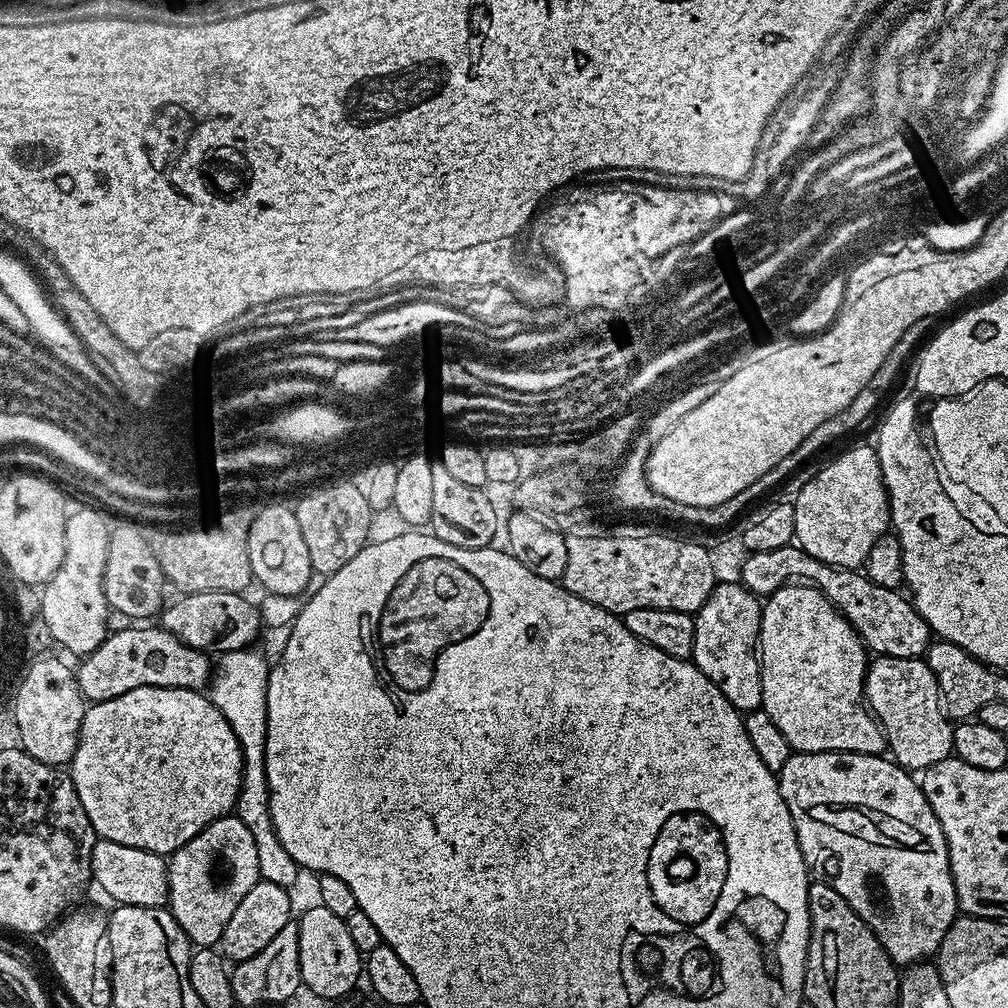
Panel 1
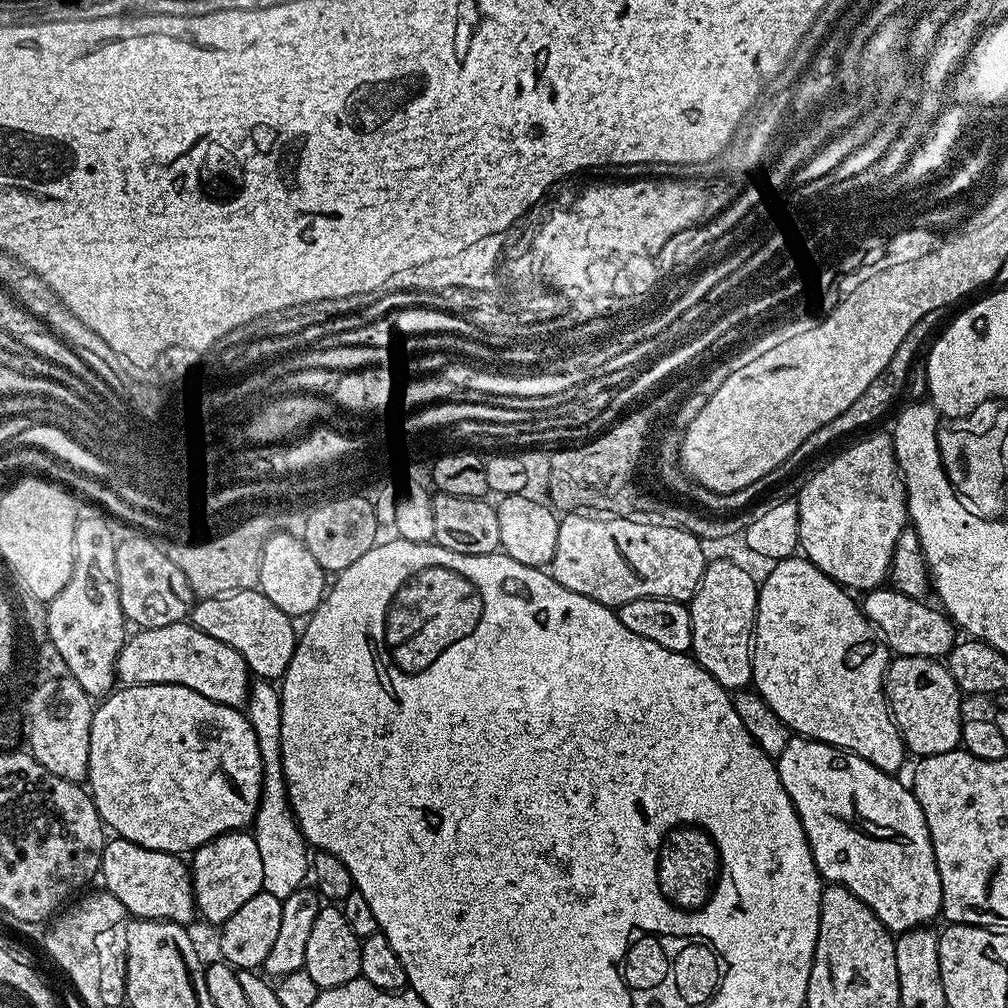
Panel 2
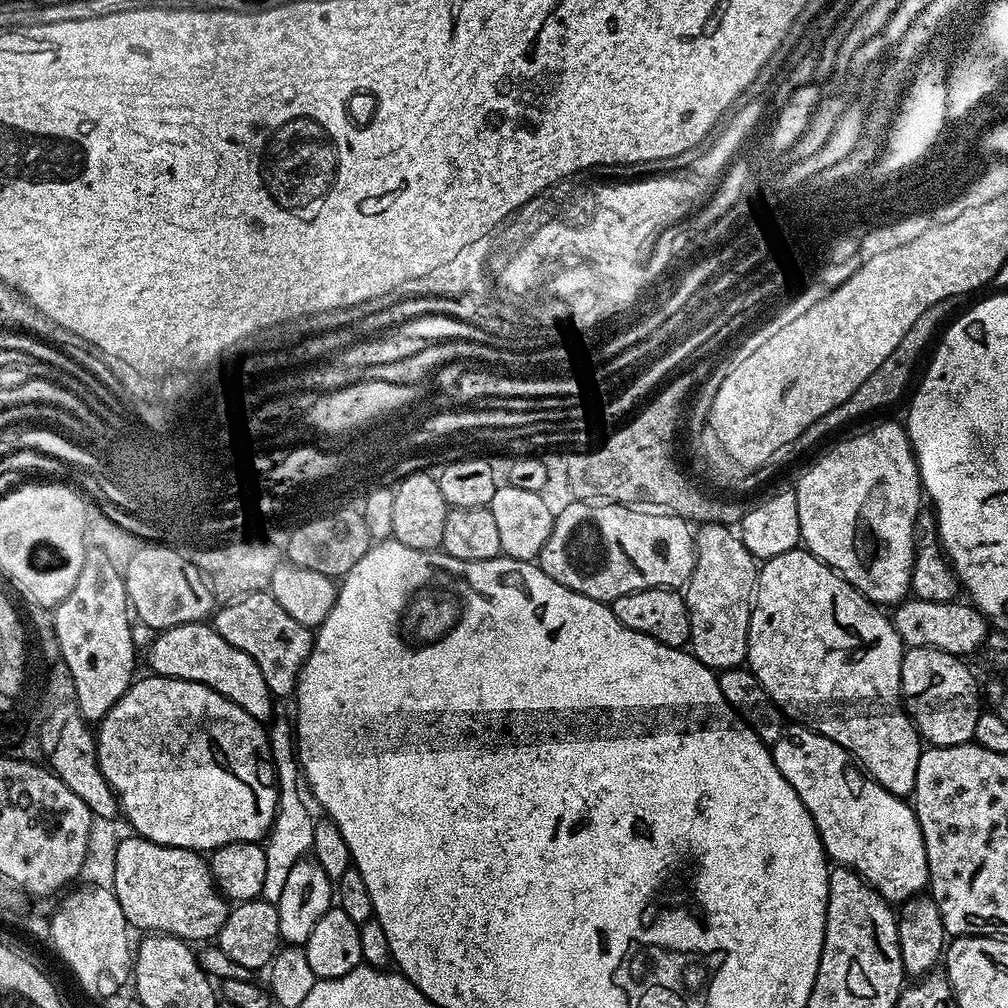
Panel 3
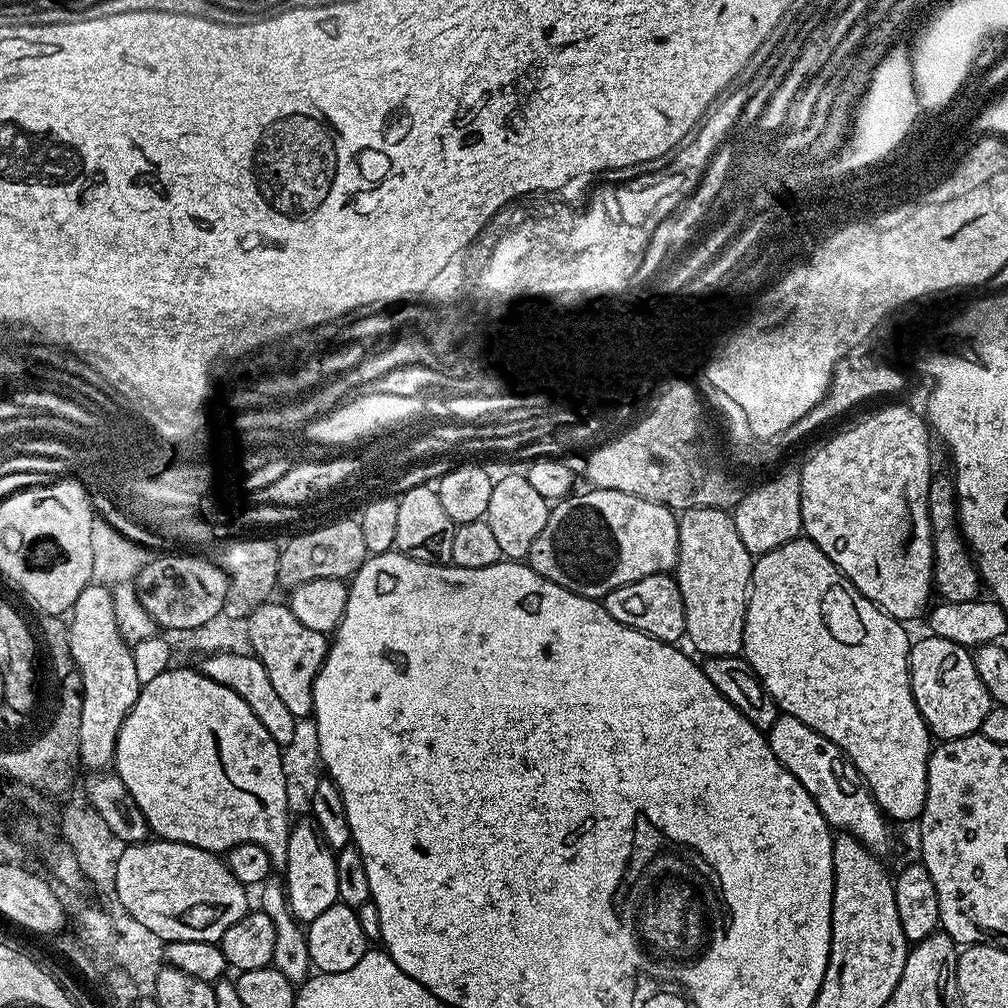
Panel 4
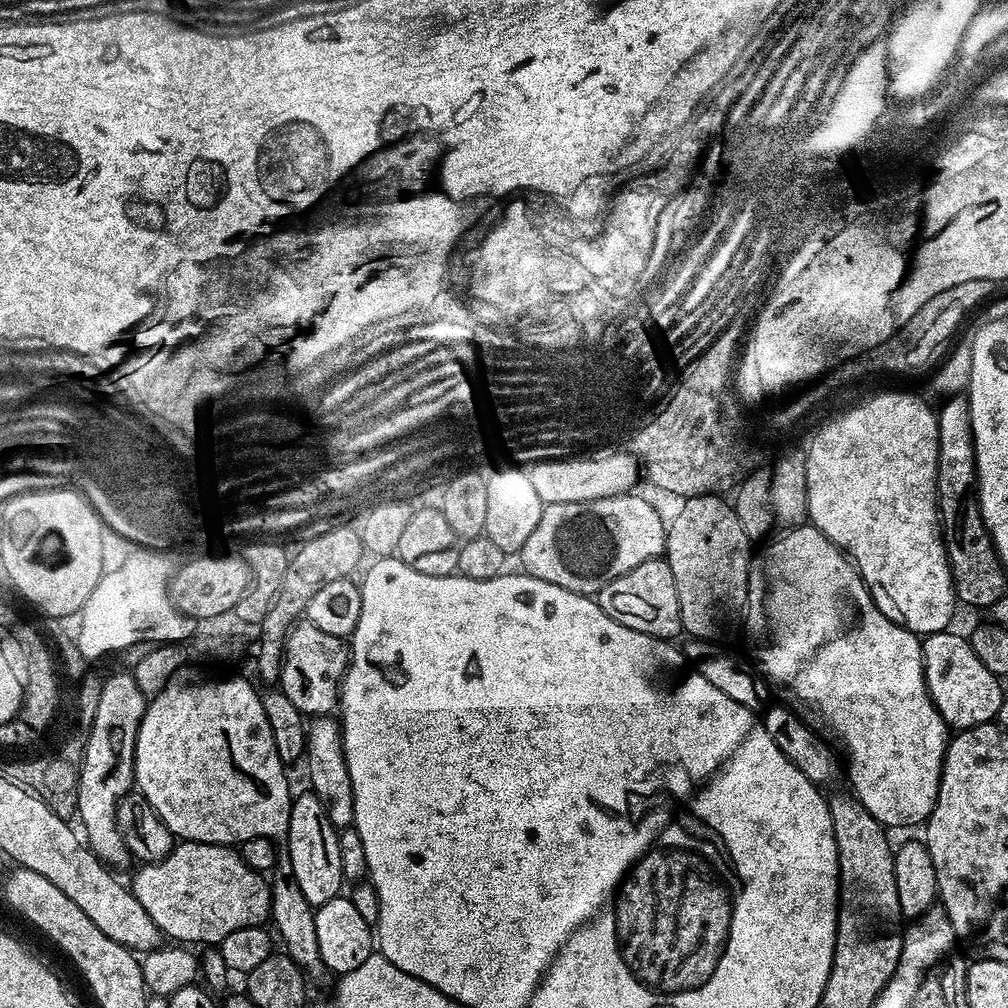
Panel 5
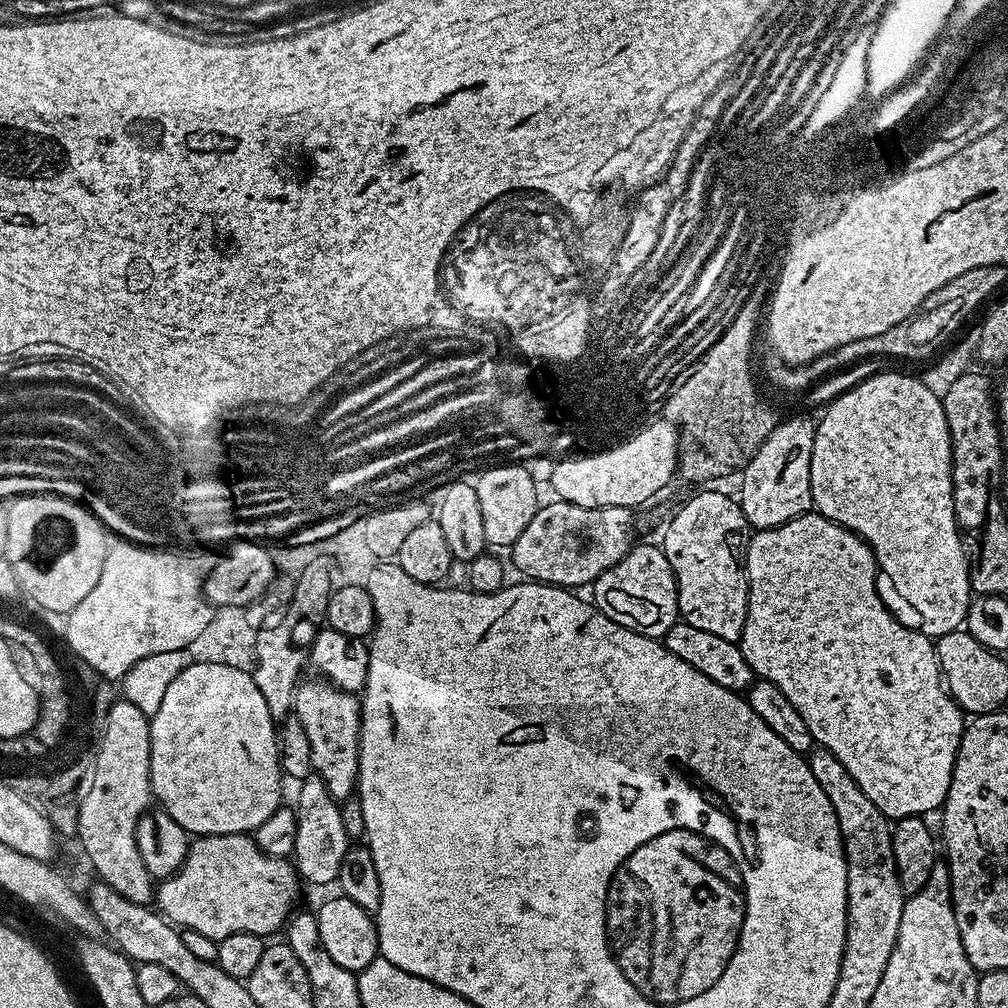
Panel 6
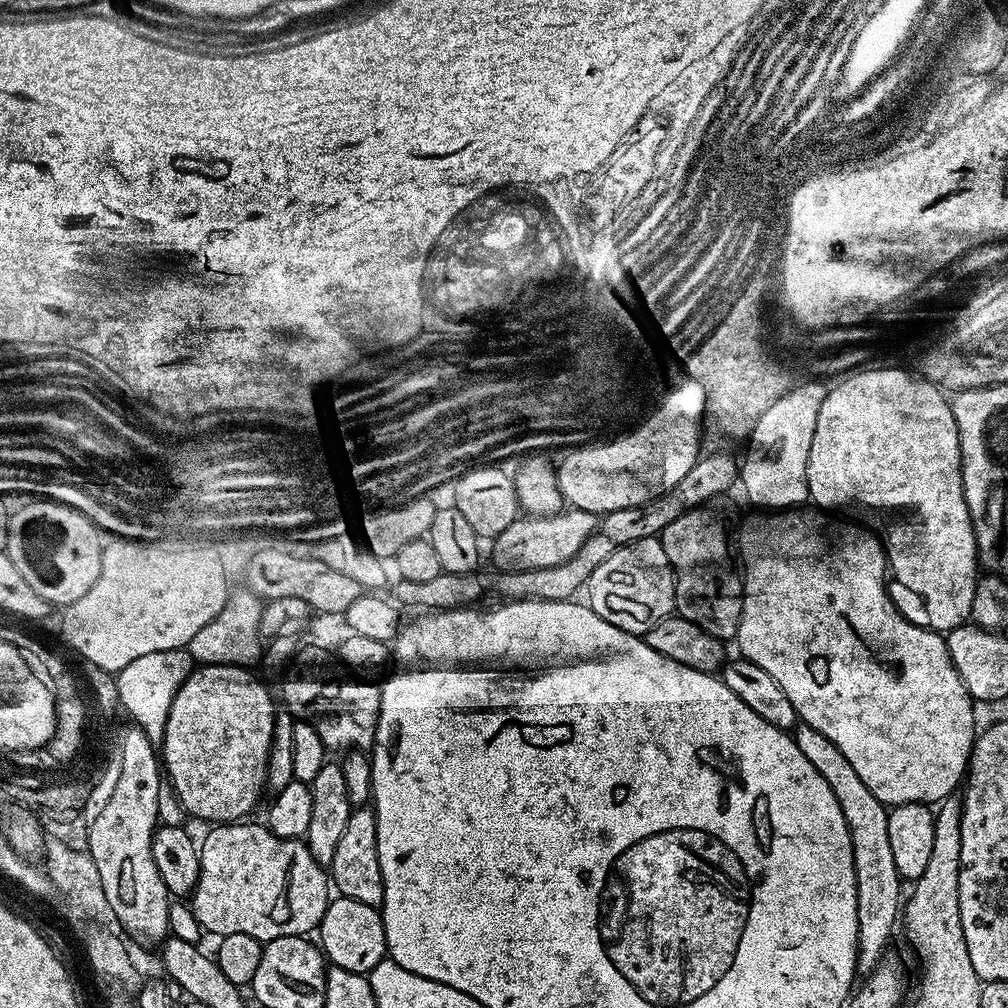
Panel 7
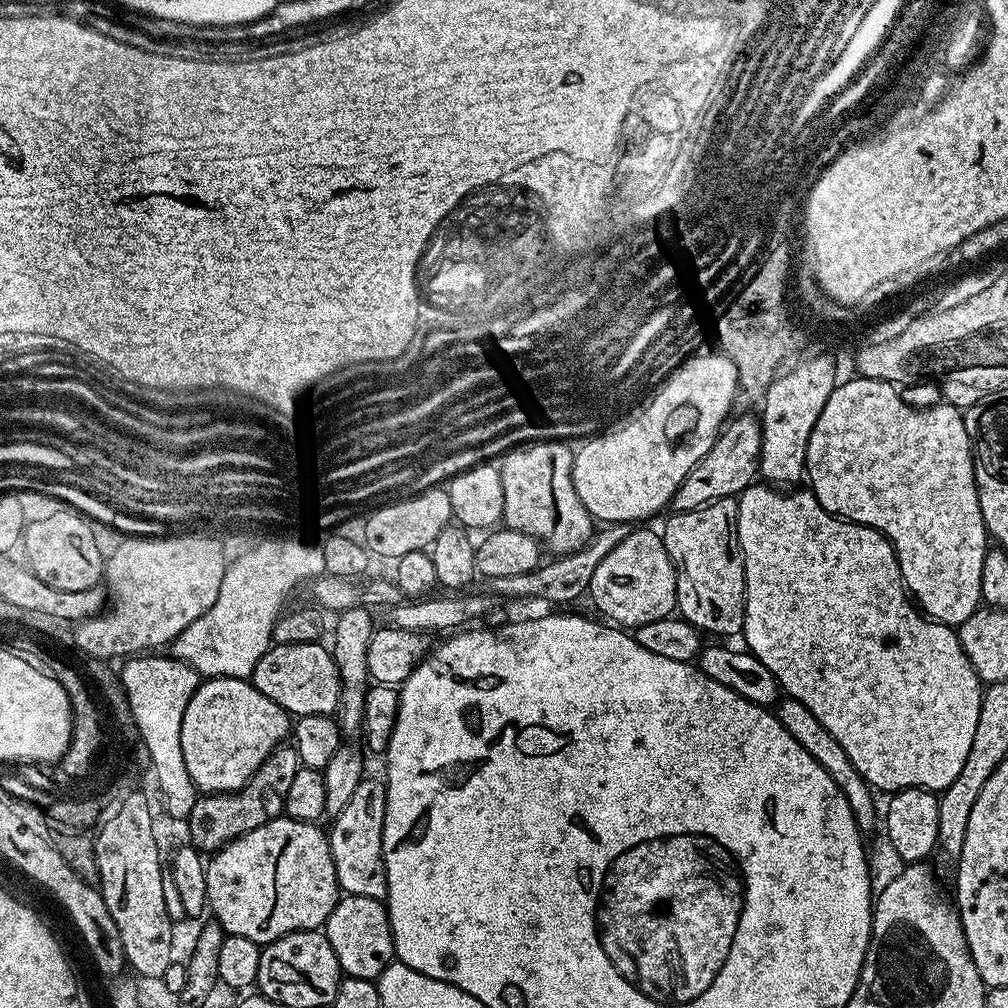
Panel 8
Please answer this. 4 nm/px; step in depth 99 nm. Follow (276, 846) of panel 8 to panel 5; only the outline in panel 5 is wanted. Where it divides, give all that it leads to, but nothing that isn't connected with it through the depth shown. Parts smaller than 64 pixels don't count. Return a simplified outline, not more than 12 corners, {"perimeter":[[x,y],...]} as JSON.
{"perimeter":[[177,843],[130,889],[169,941],[263,925],[269,881],[226,844]]}

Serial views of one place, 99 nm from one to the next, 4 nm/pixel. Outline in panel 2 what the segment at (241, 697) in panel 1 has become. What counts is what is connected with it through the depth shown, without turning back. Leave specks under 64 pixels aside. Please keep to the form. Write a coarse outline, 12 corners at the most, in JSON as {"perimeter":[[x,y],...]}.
{"perimeter":[[275,683],[246,715],[264,767],[250,825],[262,889],[284,901],[309,879],[310,845],[288,801]]}

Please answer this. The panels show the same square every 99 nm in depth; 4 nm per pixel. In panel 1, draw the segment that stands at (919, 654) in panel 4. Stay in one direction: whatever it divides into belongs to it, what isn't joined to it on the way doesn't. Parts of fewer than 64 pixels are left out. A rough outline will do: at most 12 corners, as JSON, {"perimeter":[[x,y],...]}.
{"perimeter":[[876,656],[864,699],[891,759],[953,755],[954,724],[927,659]]}

